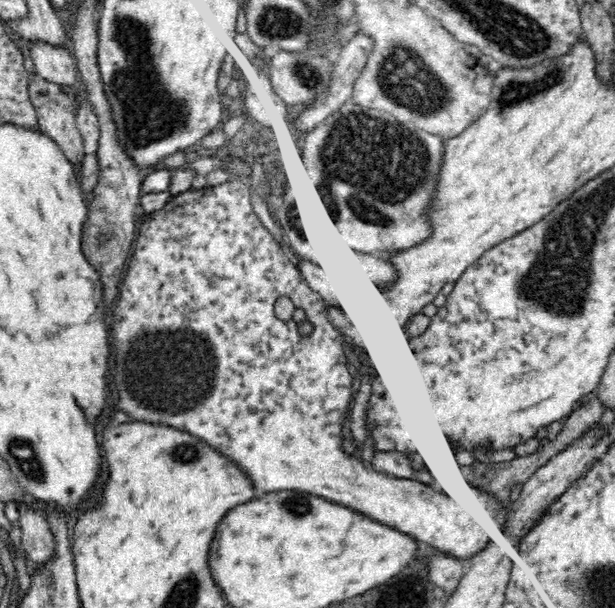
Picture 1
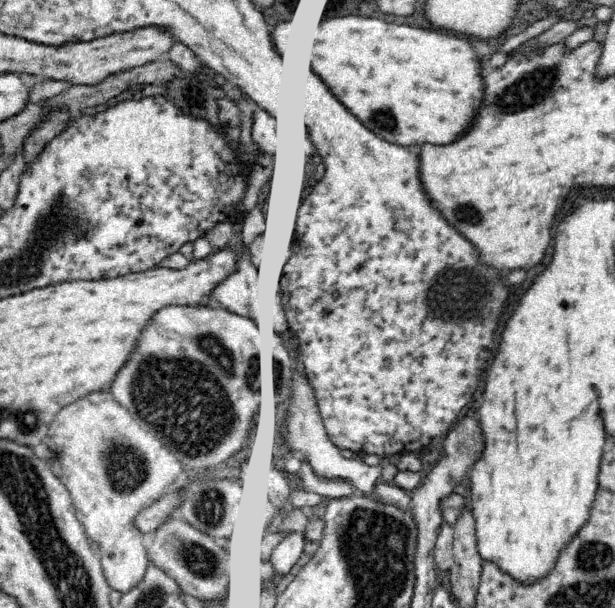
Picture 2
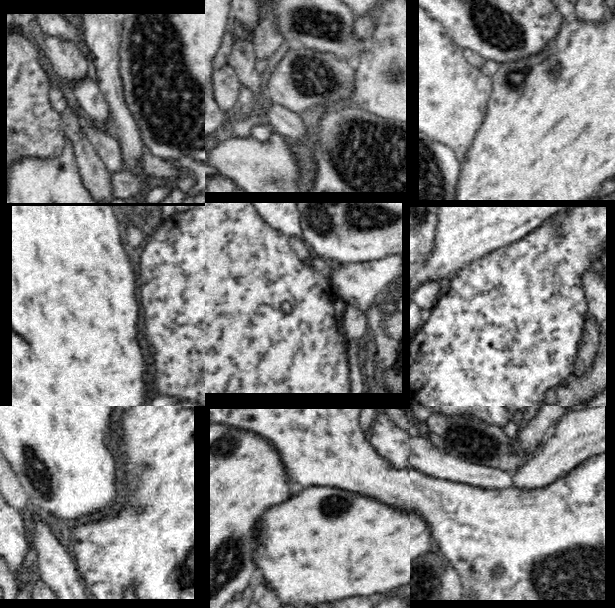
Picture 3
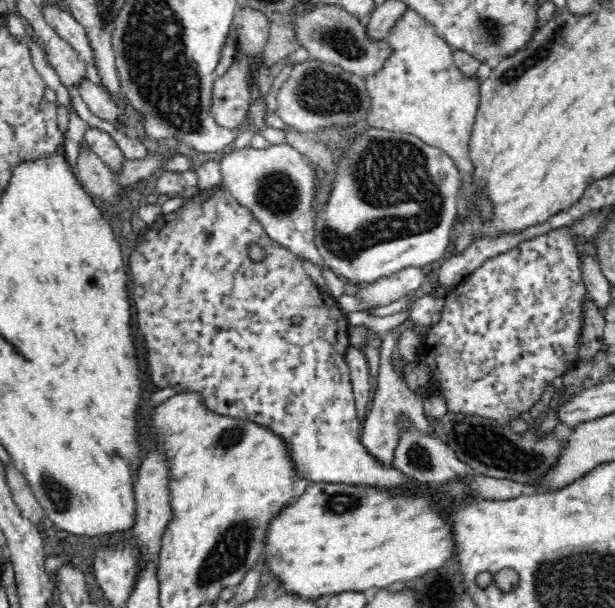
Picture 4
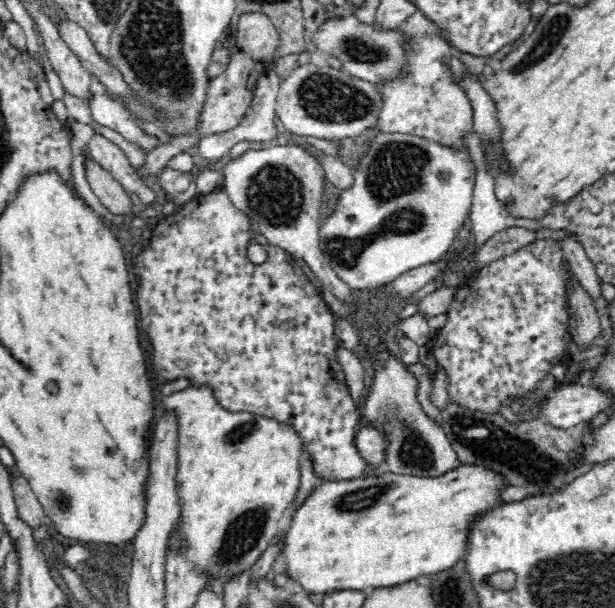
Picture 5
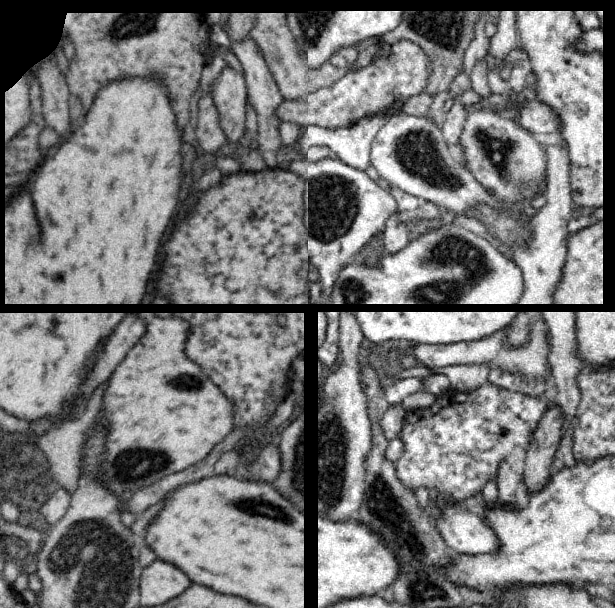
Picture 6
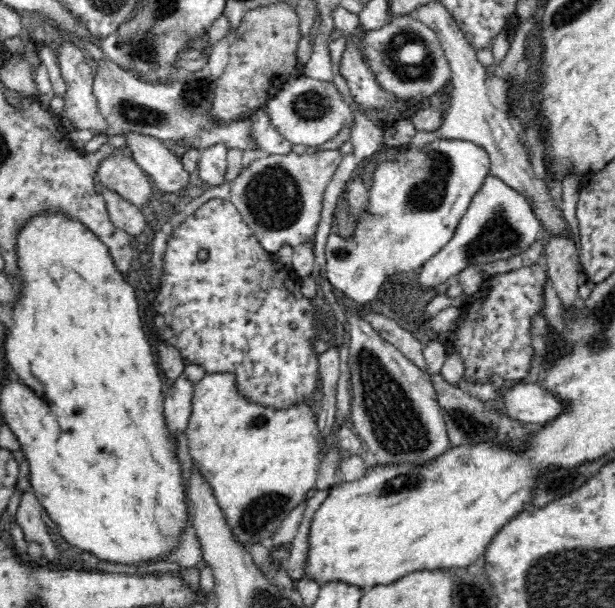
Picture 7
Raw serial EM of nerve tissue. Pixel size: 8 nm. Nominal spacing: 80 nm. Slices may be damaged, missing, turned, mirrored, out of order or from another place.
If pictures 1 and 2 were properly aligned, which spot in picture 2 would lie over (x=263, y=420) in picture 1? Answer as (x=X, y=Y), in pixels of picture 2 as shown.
(x=395, y=220)

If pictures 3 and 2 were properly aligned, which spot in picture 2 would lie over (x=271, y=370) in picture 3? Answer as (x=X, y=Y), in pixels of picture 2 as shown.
(x=380, y=245)

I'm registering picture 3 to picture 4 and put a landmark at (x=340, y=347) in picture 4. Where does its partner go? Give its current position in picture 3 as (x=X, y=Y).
(x=332, y=334)

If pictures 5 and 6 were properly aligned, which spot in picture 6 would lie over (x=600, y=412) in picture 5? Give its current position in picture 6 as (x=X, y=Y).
(x=501, y=564)

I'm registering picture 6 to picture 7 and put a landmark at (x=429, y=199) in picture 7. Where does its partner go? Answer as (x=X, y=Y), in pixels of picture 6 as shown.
(x=455, y=295)

